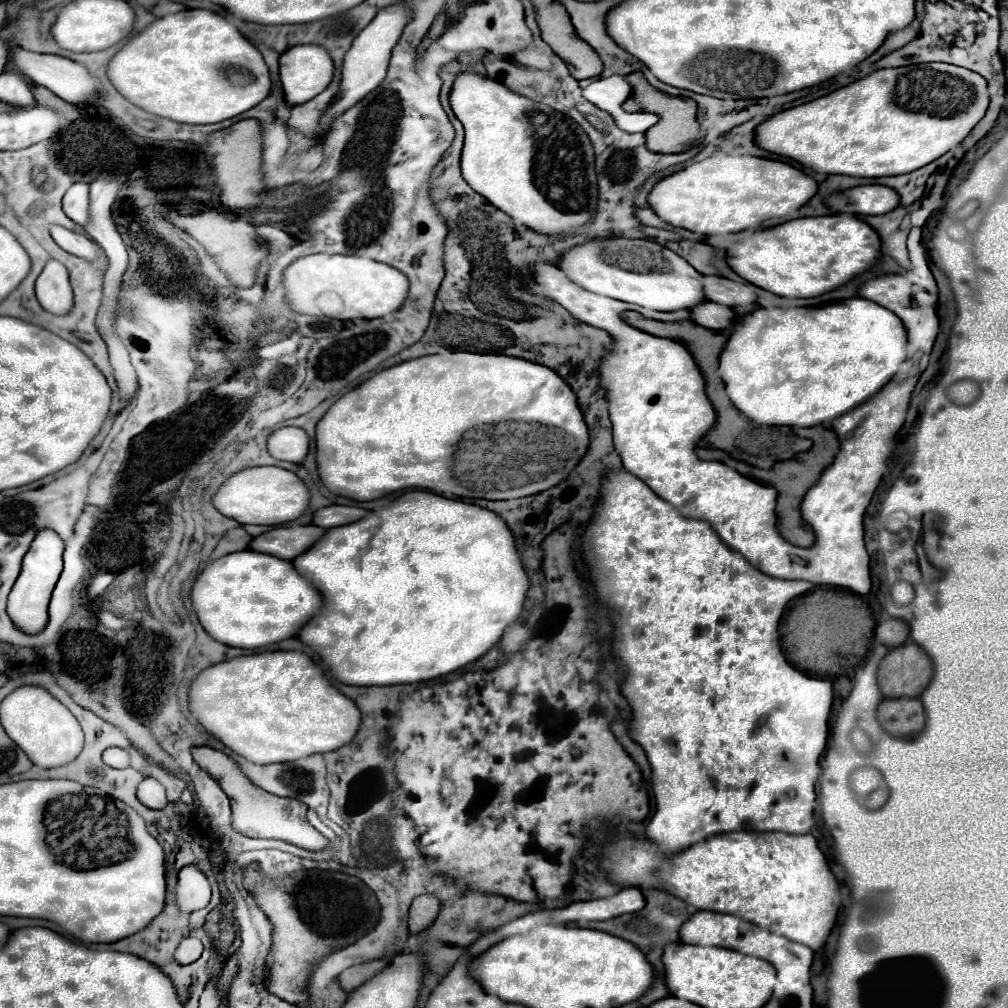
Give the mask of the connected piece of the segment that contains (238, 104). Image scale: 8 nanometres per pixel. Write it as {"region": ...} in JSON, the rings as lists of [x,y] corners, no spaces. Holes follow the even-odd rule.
{"region":[[[185,9],[165,15],[131,35],[107,63],[107,79],[135,107],[191,125],[219,123],[237,117],[261,103],[271,89],[269,69],[257,47],[253,47],[233,23],[207,9]],[[223,65],[247,67],[255,75],[255,81],[245,87],[221,83]]]}

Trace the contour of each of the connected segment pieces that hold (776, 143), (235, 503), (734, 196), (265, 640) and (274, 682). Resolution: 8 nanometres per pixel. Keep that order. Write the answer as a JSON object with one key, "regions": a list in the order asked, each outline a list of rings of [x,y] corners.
{"regions":[[[[943,63],[941,81],[955,81],[955,89],[971,89],[965,111],[943,119],[897,107],[899,91],[925,89],[925,81],[919,75],[915,67],[873,71],[829,95],[771,115],[755,127],[755,143],[769,153],[787,157],[825,175],[887,177],[911,173],[957,147],[979,123],[989,105],[987,81],[981,75]]],[[[247,467],[227,477],[211,497],[213,507],[237,523],[253,525],[283,525],[305,513],[309,507],[309,491],[305,483],[291,471],[281,467]]],[[[713,155],[657,181],[647,197],[653,213],[699,235],[725,235],[789,215],[817,193],[817,183],[783,161],[751,155]]],[[[249,549],[209,561],[189,593],[201,627],[215,641],[251,651],[295,637],[301,625],[321,607],[319,597],[313,583],[299,575],[289,561]]],[[[263,651],[203,669],[189,685],[191,715],[247,761],[287,763],[347,745],[361,723],[357,705],[339,693],[301,651]]]]}

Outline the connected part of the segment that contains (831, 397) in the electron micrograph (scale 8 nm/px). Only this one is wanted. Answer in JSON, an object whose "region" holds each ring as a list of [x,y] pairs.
{"region":[[[851,297],[851,299],[843,299],[839,303],[831,303],[831,305],[823,305],[823,307],[791,307],[791,309],[781,309],[781,307],[759,307],[751,313],[747,313],[745,317],[737,319],[733,323],[731,335],[723,347],[723,353],[719,355],[719,377],[723,377],[725,383],[725,393],[727,397],[733,401],[733,405],[745,413],[751,421],[761,423],[761,425],[789,425],[789,427],[813,427],[819,423],[827,423],[833,421],[835,417],[847,413],[849,409],[853,409],[855,405],[861,405],[865,399],[869,399],[873,393],[877,393],[901,367],[901,363],[907,357],[907,331],[903,327],[903,323],[899,321],[899,317],[895,313],[891,313],[889,309],[871,303],[867,299],[861,297]]]}

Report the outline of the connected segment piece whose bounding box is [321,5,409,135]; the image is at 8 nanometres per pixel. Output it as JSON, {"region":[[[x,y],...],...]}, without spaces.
{"region":[[[391,5],[391,7],[381,9],[377,13],[377,17],[355,37],[351,49],[345,53],[345,69],[343,69],[343,79],[341,79],[341,87],[339,87],[339,97],[335,97],[335,105],[331,105],[331,109],[327,109],[327,117],[323,117],[323,125],[321,125],[323,135],[331,129],[331,125],[335,123],[335,117],[339,117],[339,113],[345,113],[353,103],[359,103],[367,93],[371,93],[373,89],[377,89],[381,85],[381,81],[385,79],[387,67],[389,67],[391,49],[399,41],[407,21],[409,21],[409,9],[405,5]]]}

